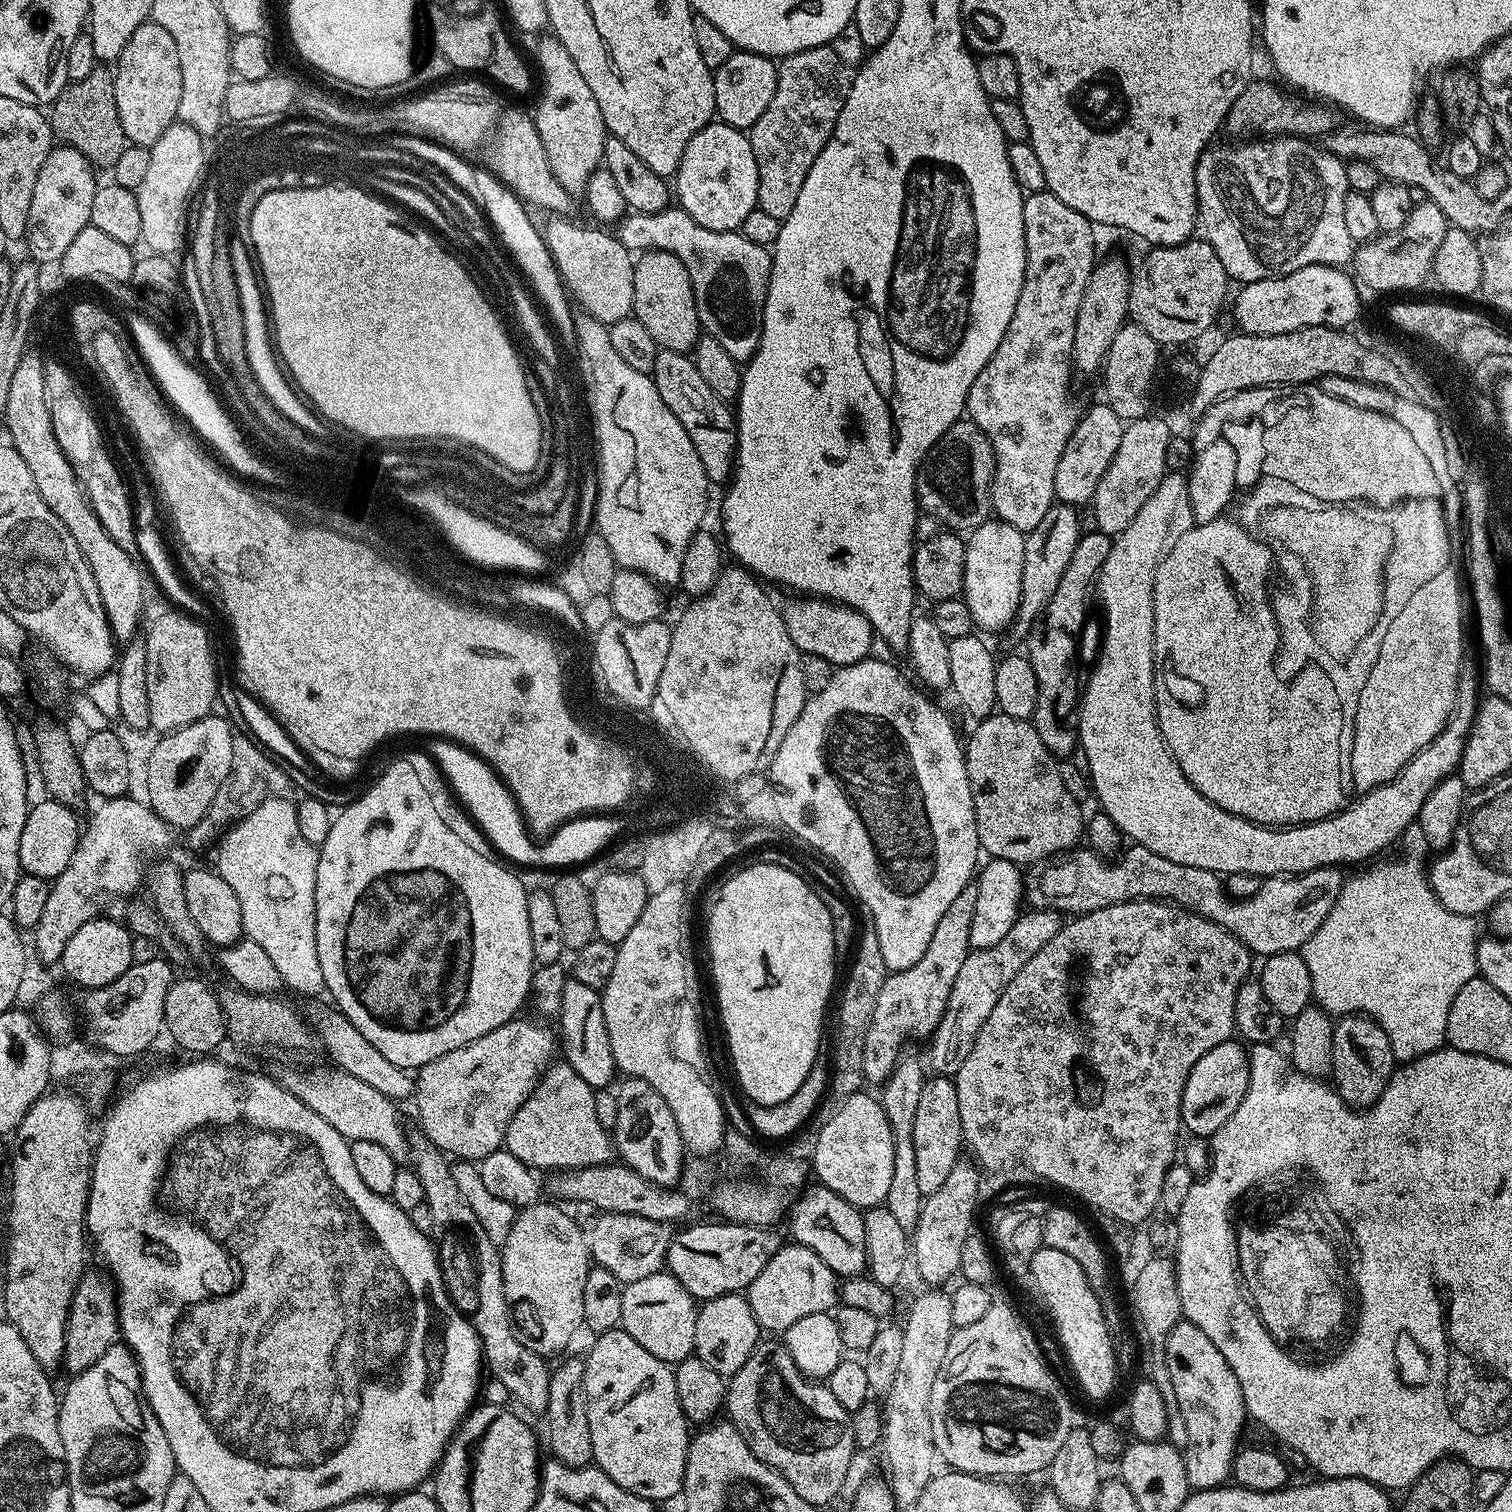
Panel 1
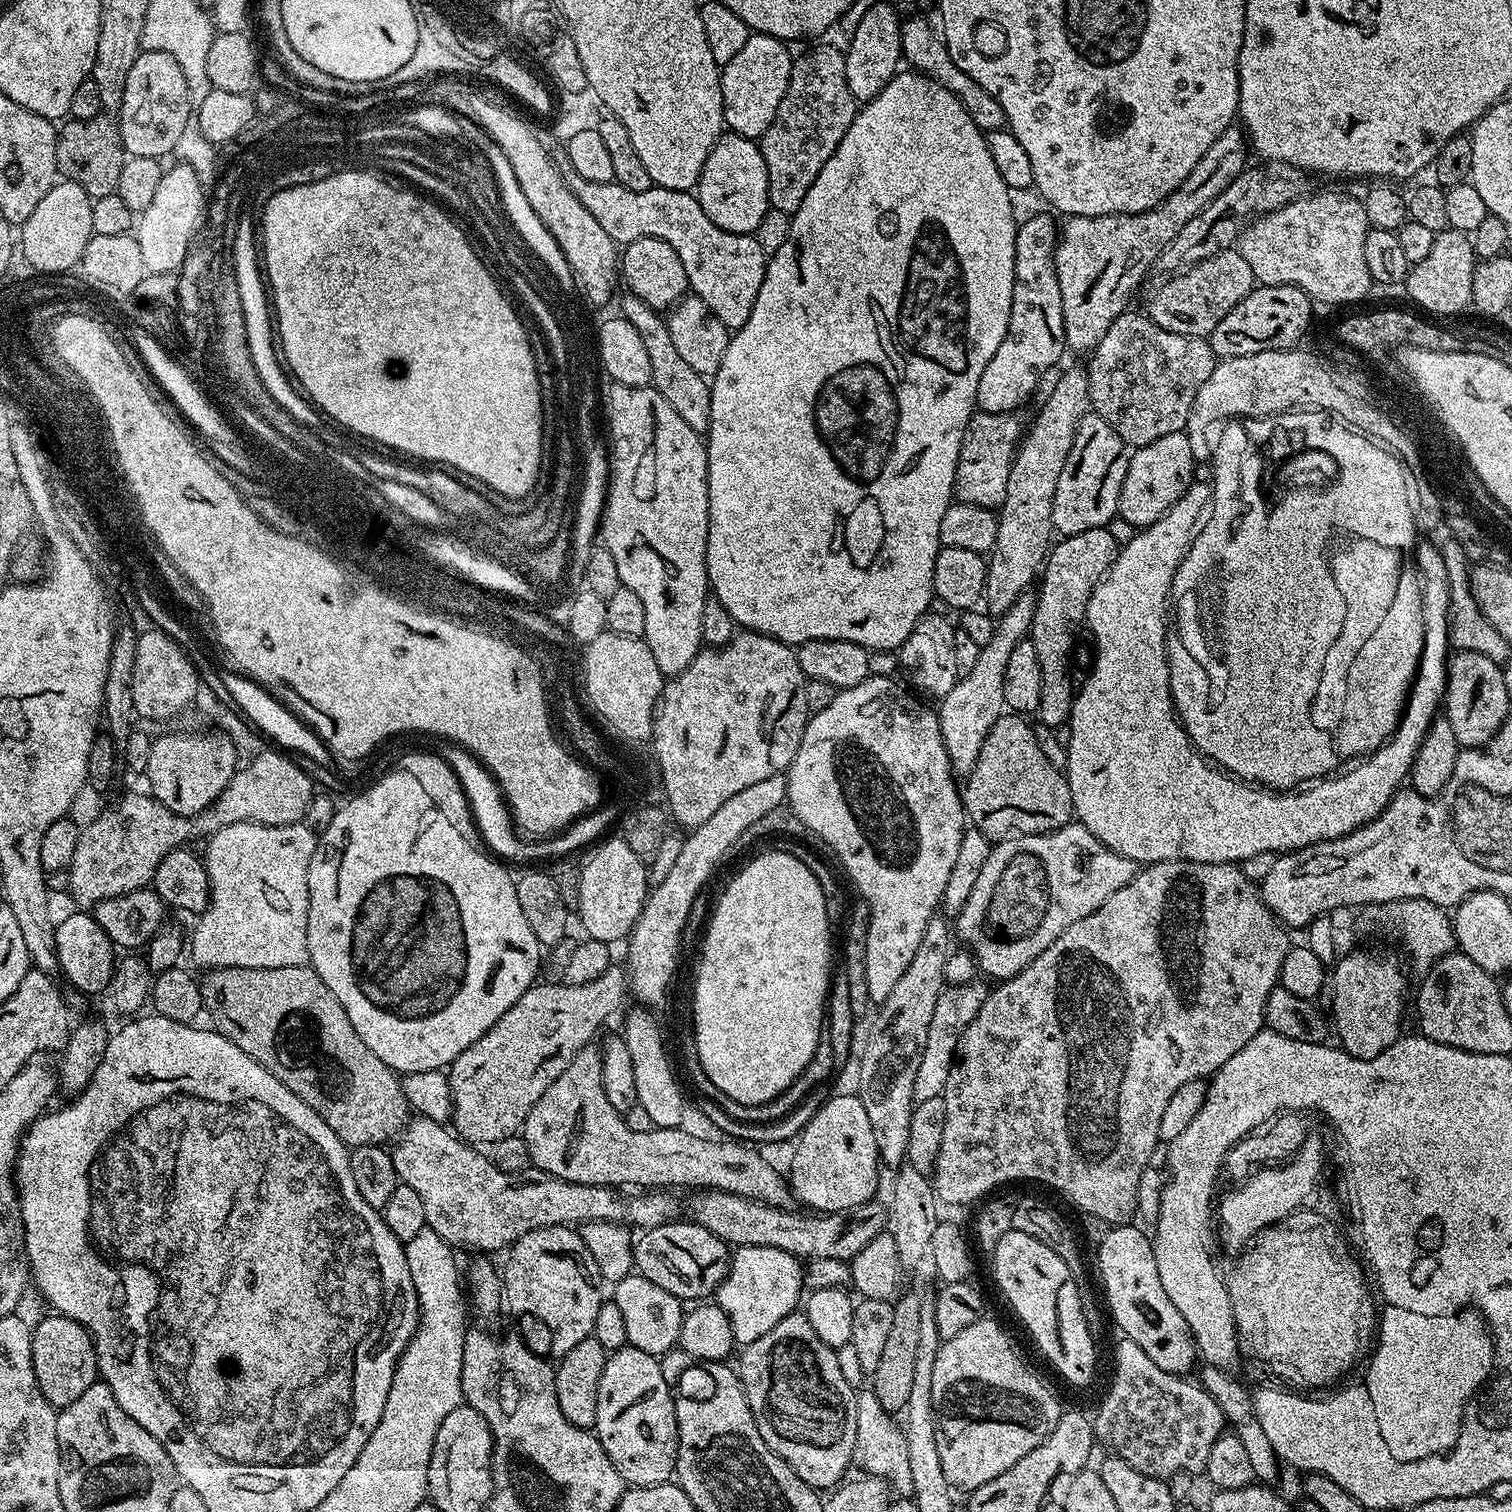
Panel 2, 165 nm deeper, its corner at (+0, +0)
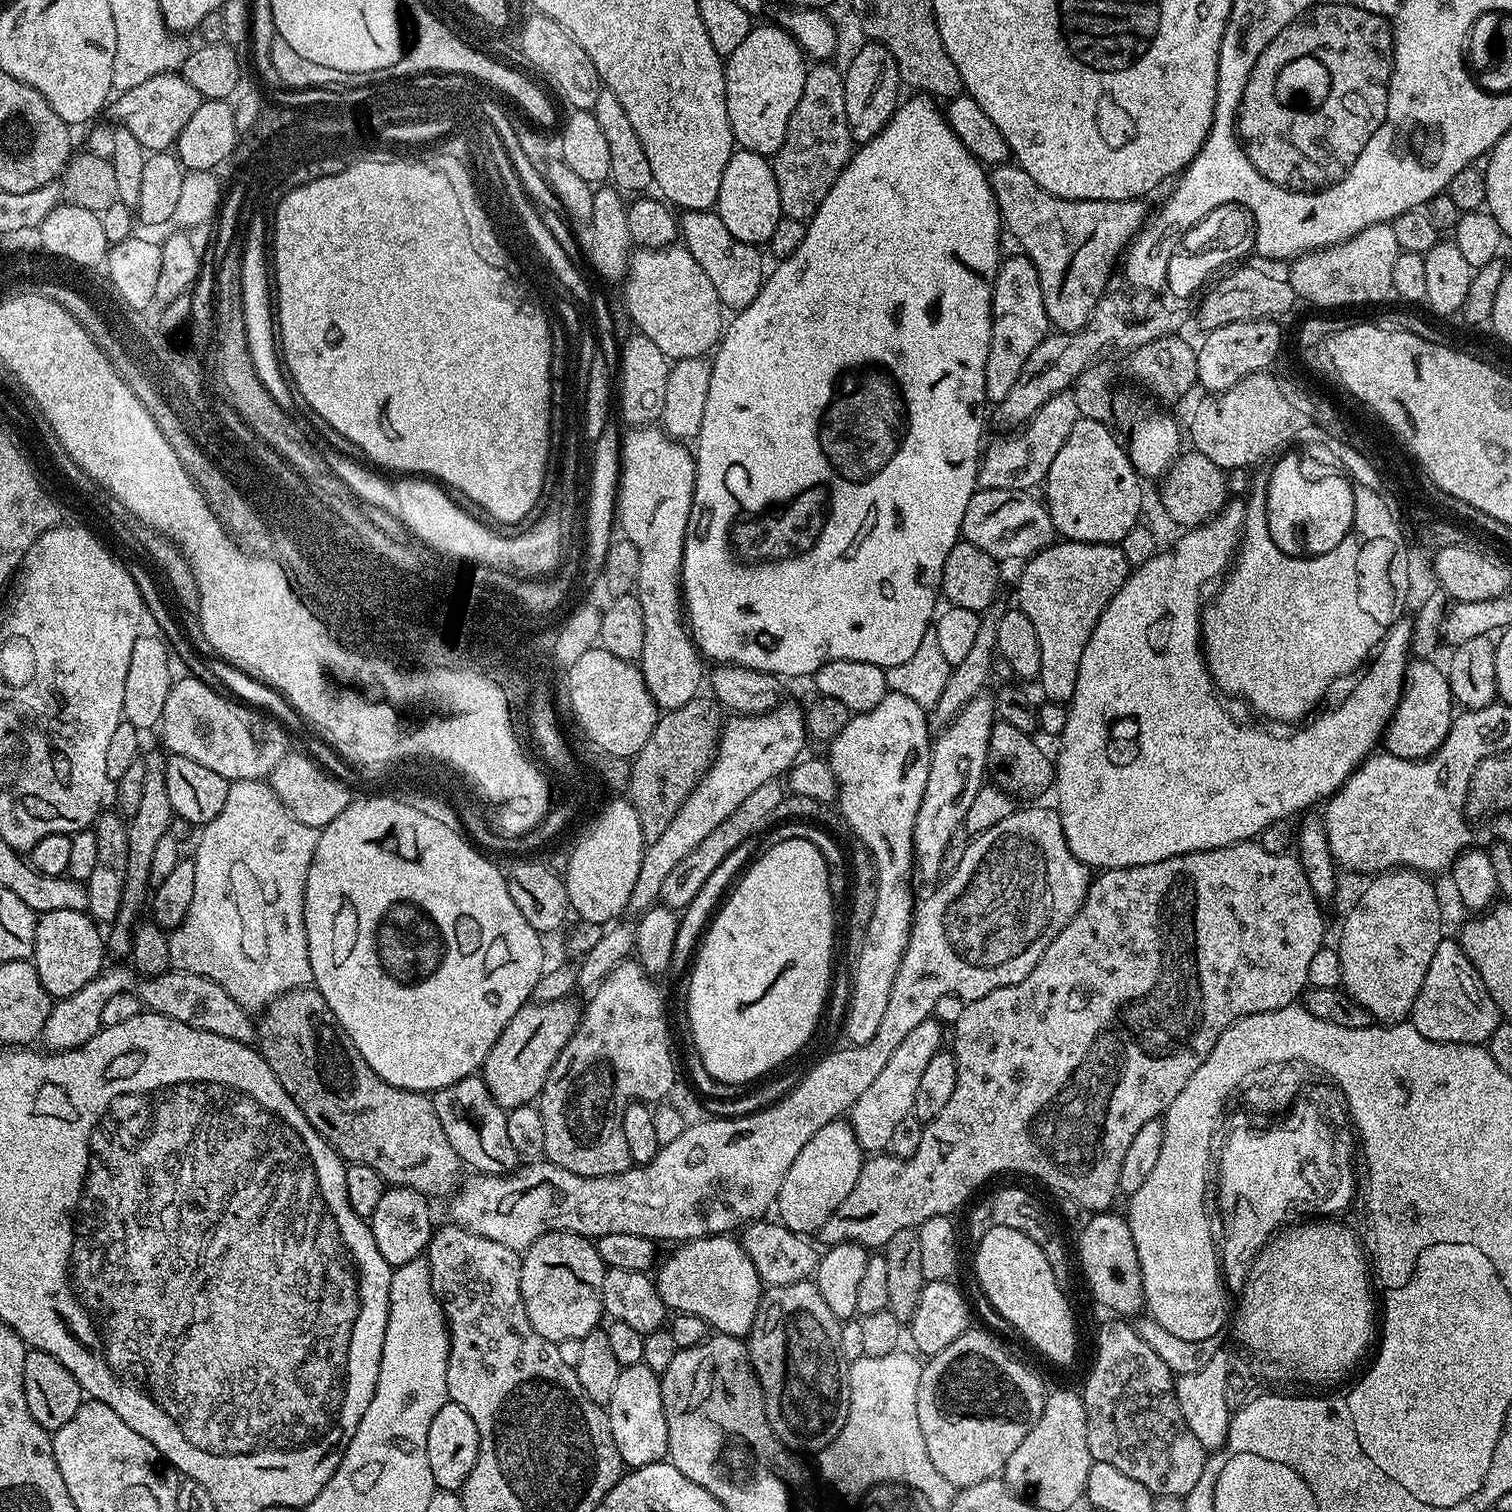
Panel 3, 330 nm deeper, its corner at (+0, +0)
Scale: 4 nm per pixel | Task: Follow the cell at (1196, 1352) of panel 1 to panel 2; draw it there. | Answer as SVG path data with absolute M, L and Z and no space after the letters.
M1129 1222L1109 1227L1096 1252L1096 1268L1104 1283L1102 1296L1106 1301L1107 1311L1111 1319L1112 1316L1116 1319L1117 1326L1124 1331L1123 1335L1146 1350L1154 1366L1162 1366L1162 1370L1175 1376L1187 1377L1188 1371L1197 1367L1196 1340L1192 1337L1190 1326L1186 1326L1186 1318L1182 1318L1178 1306L1174 1306L1174 1302L1170 1302L1166 1295L1162 1278L1158 1278L1153 1237L1149 1233L1147 1236L1134 1225L1135 1223Z

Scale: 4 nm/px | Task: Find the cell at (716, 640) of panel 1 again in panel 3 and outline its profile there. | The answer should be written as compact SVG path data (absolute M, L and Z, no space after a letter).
M781 702L766 714L736 714L731 717L729 724L727 721L723 725L712 764L682 802L670 826L662 830L662 838L645 847L642 866L638 866L638 879L634 882L634 890L630 892L627 906L627 911L633 912L633 917L640 917L647 908L653 907L659 901L659 891L670 870L729 818L758 786L783 777L801 759L803 752L800 751L804 748L804 740L809 739L808 730L804 727L804 713L803 707Z

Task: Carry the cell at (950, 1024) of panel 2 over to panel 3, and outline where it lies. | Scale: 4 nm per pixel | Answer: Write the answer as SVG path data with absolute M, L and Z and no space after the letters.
M935 1018L918 1022L918 1026L914 1026L906 1038L902 1038L902 1046L890 1054L890 1062L886 1062L882 1074L878 1074L878 1078L874 1078L874 1082L863 1092L862 1098L854 1102L850 1109L850 1123L865 1153L883 1153L892 1143L898 1122L902 1122L902 1118L912 1112L914 1094L918 1094L918 1082L926 1071L926 1065L930 1063L930 1058L934 1058L934 1054L942 1051L943 1044L940 1043L946 1040L943 1030L941 1022Z

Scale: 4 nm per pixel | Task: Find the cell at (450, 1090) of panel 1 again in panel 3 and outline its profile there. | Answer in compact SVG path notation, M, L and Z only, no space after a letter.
M569 998L546 1002L545 1004L529 1002L520 1007L518 1014L514 1014L514 1018L510 1018L506 1030L502 1030L498 1042L494 1042L490 1054L485 1058L482 1069L486 1086L490 1090L494 1102L500 1108L511 1110L523 1104L533 1103L540 1093L543 1092L544 1083L554 1066L554 1062L558 1058L558 1054L562 1054L566 1042L570 1042L574 1030L580 1025L582 1008L579 1003L576 1005L574 1001L575 999Z

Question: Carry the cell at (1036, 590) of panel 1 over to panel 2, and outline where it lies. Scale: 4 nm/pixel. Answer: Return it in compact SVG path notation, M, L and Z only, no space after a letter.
M1031 591L1022 593L1014 602L1014 606L1010 606L1010 610L1006 610L995 621L993 638L986 646L980 648L973 668L963 673L953 689L939 701L942 742L946 746L953 773L967 774L974 770L978 754L982 754L986 734L990 734L990 726L994 726L994 722L998 722L998 718L1005 715L1006 662L1010 659L1014 646L1018 646L1018 642L1022 642L1031 633L1035 605L1036 597Z

